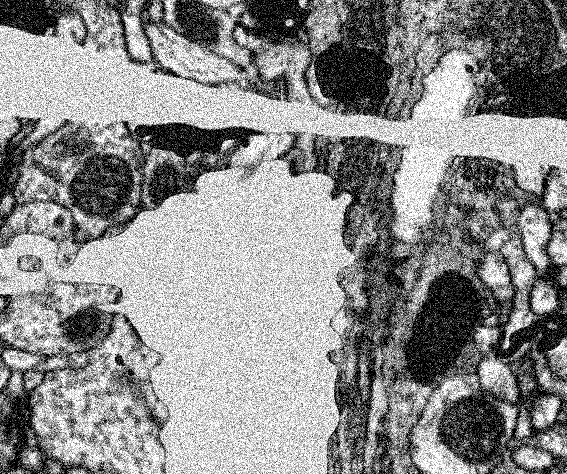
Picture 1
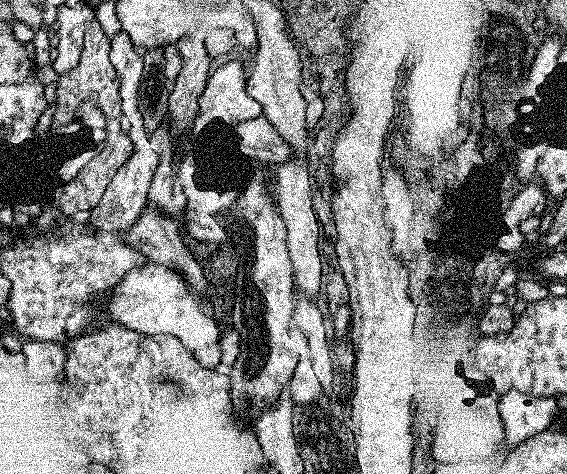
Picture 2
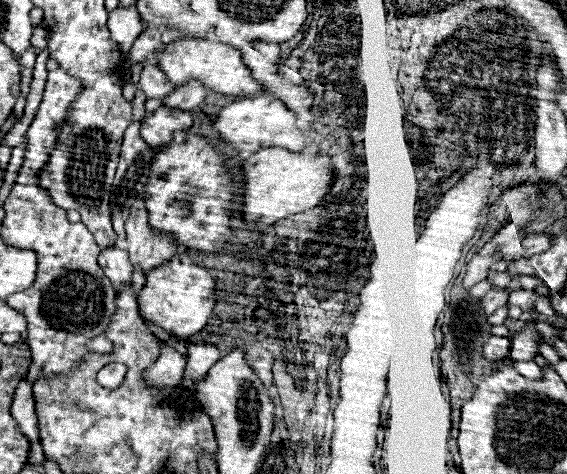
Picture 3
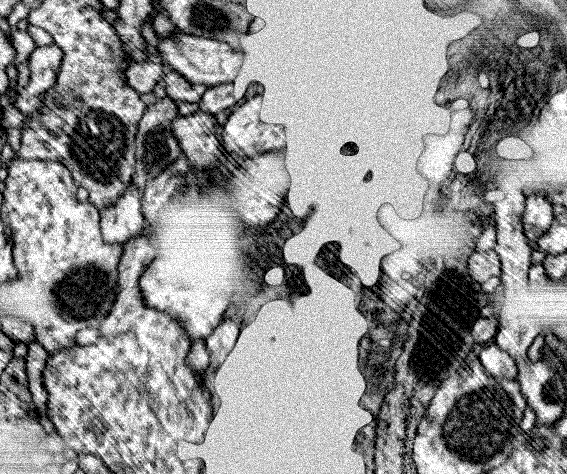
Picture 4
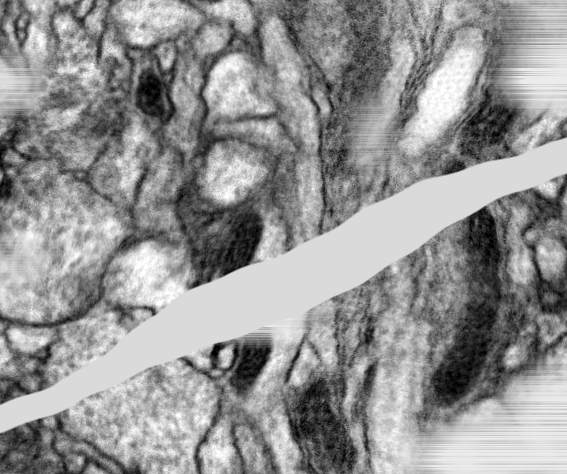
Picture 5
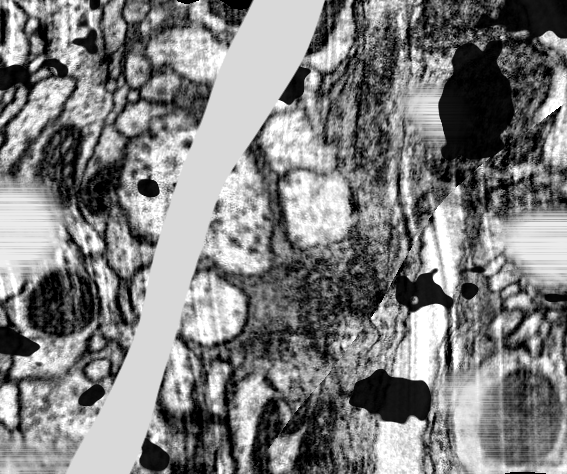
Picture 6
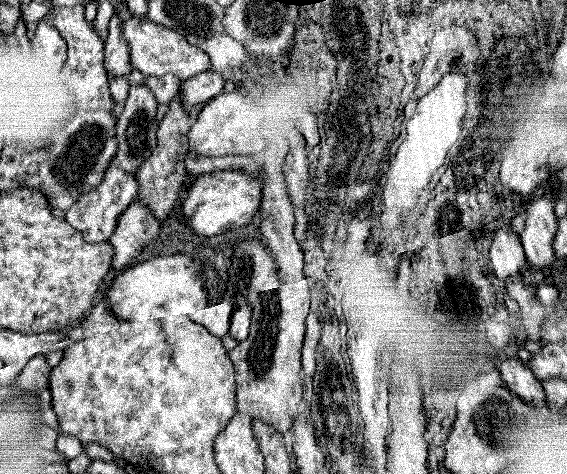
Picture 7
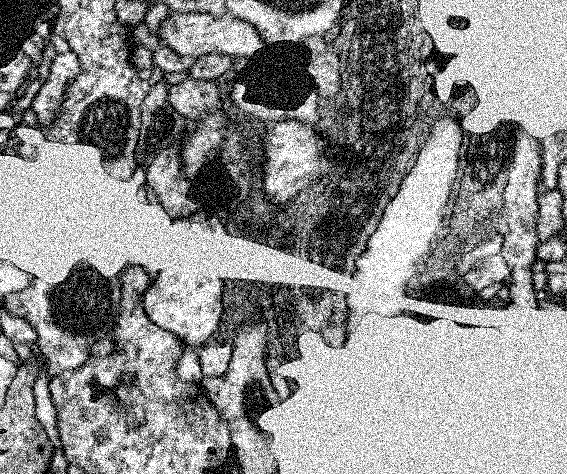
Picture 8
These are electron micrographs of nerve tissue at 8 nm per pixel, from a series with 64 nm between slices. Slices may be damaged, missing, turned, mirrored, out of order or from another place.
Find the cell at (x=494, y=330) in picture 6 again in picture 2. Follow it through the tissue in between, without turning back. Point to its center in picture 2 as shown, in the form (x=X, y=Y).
(x=496, y=320)

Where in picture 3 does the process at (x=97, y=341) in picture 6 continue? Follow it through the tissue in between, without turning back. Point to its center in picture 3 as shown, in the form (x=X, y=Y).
(x=102, y=345)

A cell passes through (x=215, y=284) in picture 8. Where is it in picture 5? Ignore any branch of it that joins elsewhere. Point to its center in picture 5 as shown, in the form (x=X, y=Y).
(x=148, y=271)

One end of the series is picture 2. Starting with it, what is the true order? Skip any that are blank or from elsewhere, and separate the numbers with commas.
2, 5, 7, 1, 4, 8, 3, 6

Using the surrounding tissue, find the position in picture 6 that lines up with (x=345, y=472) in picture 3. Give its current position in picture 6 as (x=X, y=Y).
(x=392, y=448)

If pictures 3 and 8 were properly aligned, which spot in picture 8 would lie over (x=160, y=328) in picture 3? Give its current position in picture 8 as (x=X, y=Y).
(x=174, y=330)

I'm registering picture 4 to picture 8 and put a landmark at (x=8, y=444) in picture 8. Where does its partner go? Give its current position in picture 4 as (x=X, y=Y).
(x=6, y=427)

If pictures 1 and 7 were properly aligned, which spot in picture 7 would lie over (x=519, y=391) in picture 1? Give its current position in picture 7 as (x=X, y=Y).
(x=542, y=382)

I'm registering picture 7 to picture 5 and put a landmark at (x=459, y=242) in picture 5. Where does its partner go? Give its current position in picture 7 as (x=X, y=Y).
(x=421, y=225)

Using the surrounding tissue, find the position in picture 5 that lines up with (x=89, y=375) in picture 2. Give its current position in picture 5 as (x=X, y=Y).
(x=73, y=353)

